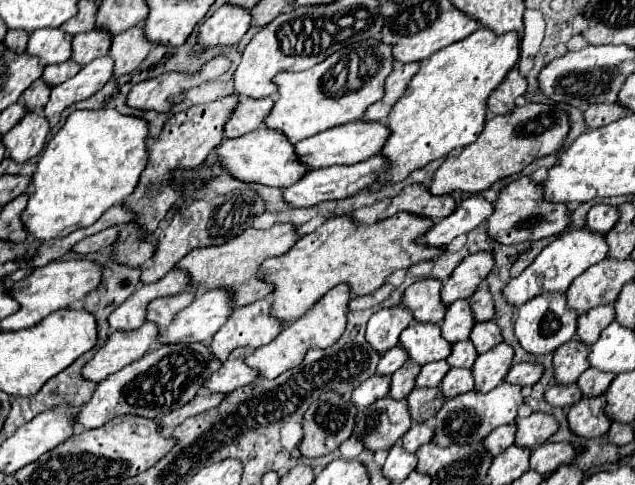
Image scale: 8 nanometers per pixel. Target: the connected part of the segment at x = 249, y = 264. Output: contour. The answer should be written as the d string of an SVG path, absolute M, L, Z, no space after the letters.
M276 223L270 229L246 229L242 235L218 247L200 247L188 253L178 265L180 269L192 271L196 289L212 289L212 287L228 287L236 293L236 307L244 307L258 299L268 299L272 295L272 283L262 281L258 277L258 269L264 259L278 257L290 251L290 247L300 239L296 225L292 223Z

